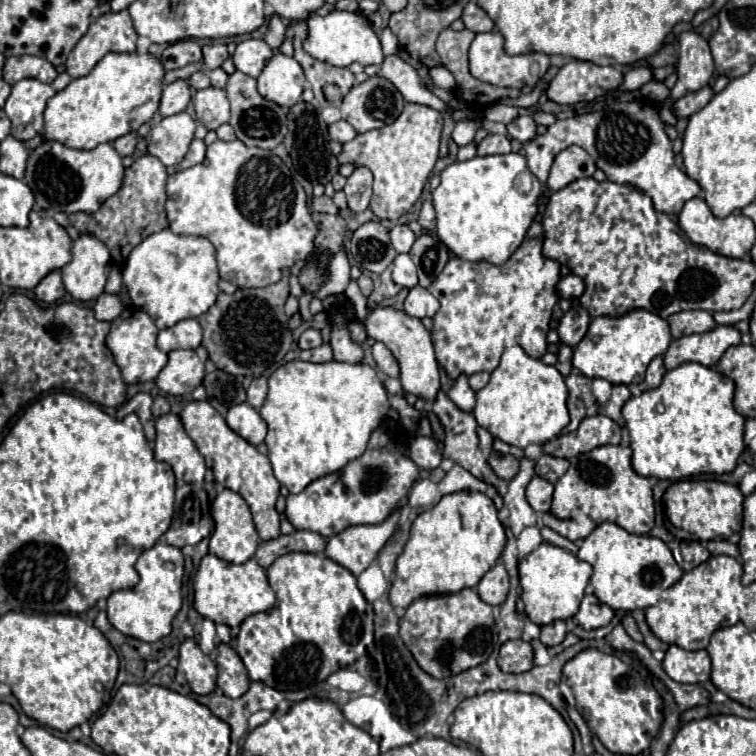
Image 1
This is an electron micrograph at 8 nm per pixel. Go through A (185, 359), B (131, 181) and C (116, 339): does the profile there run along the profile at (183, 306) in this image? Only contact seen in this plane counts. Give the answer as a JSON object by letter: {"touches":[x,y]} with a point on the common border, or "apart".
{"A":"apart","B":{"touches":[139,243]},"C":{"touches":[148,316]}}

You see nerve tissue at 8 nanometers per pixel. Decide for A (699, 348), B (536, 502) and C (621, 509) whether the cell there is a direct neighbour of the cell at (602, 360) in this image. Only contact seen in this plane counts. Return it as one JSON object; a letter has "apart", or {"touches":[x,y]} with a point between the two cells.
{"A":{"touches":[667,348]},"B":"apart","C":"apart"}

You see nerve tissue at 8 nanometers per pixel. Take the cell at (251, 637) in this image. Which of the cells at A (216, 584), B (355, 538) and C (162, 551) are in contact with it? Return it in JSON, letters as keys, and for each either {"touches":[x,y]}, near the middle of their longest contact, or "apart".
{"A":{"touches":[271,606]},"B":{"touches":[339,564]},"C":"apart"}

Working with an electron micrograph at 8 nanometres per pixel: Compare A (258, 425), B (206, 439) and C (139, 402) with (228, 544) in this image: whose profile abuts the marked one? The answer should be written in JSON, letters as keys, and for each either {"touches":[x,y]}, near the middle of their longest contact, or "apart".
{"A":"apart","B":{"touches":[249,509]},"C":"apart"}

